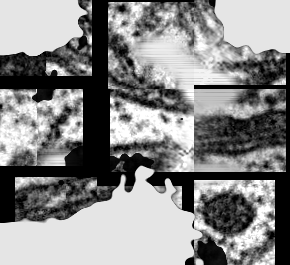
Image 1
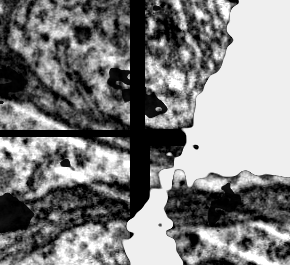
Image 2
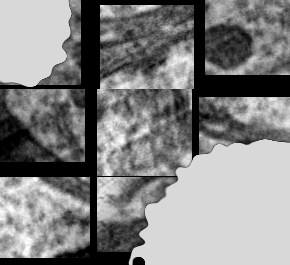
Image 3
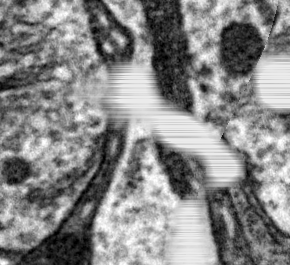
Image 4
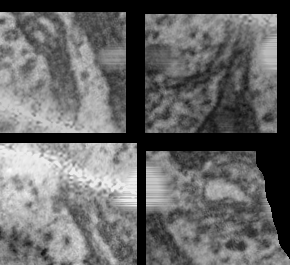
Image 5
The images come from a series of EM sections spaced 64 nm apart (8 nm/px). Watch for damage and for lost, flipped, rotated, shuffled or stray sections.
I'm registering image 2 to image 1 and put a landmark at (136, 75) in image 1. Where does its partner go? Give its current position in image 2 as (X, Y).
(95, 104)

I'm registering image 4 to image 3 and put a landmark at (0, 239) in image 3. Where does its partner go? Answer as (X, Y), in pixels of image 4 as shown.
(161, 250)

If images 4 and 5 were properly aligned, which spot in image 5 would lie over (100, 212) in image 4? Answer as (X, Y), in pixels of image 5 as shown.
(253, 74)

